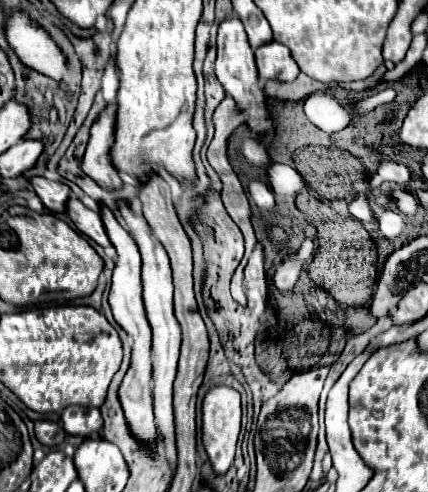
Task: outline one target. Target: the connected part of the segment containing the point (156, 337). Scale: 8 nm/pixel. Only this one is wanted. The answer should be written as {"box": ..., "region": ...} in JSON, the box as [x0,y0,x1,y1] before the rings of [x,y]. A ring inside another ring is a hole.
{"box":[120,202,180,474],"region":[[[120,202],[120,216],[128,222],[128,226],[136,234],[136,242],[142,254],[142,284],[144,284],[144,306],[148,314],[148,322],[152,326],[152,354],[154,354],[154,374],[152,374],[152,394],[154,394],[154,414],[156,414],[156,424],[164,440],[164,450],[168,464],[172,468],[172,474],[176,472],[176,432],[174,432],[174,408],[172,408],[172,384],[176,378],[176,368],[178,368],[178,356],[180,356],[180,324],[174,316],[174,306],[172,306],[172,270],[170,270],[170,260],[162,244],[156,240],[152,234],[150,226],[138,218],[128,202]]]}

